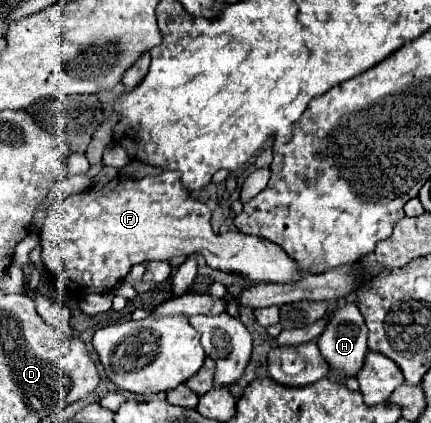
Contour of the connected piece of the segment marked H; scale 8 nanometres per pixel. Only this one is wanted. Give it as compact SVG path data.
M339 299L335 303L333 321L329 321L327 329L317 339L317 347L331 367L331 377L343 379L343 377L355 377L359 373L369 349L367 349L367 325L355 303L351 303L347 299Z

